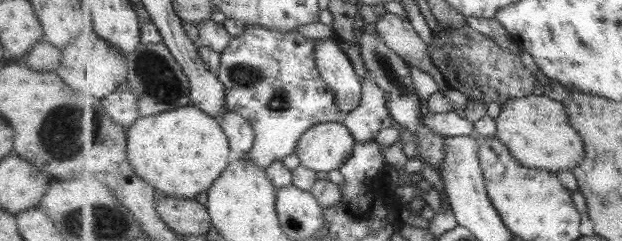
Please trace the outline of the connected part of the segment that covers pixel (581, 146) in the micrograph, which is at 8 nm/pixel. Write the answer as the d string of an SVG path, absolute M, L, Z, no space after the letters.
M530 95L508 101L497 116L497 133L514 158L526 167L540 170L573 170L586 156L585 139L573 127L566 105L544 95Z

